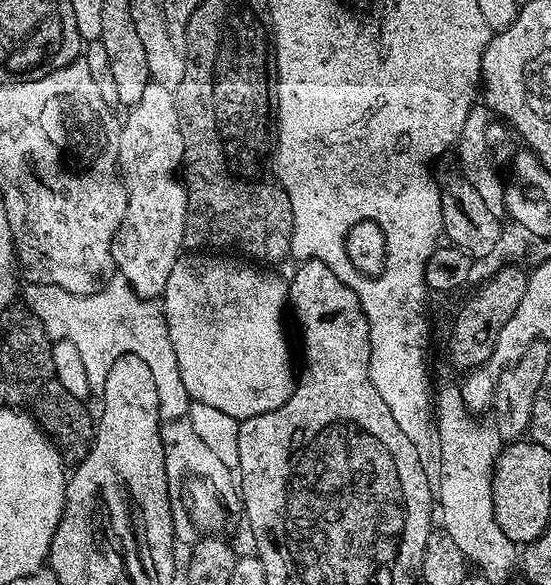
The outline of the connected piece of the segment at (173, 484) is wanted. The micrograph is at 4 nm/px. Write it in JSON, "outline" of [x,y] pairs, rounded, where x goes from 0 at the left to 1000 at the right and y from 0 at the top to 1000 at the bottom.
{"outline":[[[338,713],[305,718],[290,732],[290,749],[296,757],[298,803],[303,809],[305,850],[310,863],[312,911],[321,930],[334,930],[345,935],[359,921],[359,906],[348,891],[347,875],[341,868],[339,855],[330,850],[334,836],[334,819],[338,815],[356,815],[368,819],[390,838],[401,858],[417,868],[434,865],[434,834],[425,805],[387,776],[383,768],[352,740],[348,726]]]}

